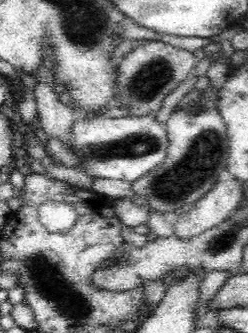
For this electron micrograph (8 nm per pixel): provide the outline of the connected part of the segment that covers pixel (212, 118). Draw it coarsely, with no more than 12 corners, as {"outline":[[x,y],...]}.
{"outline":[[207,77],[165,124],[165,160],[133,181],[160,215],[225,176],[228,140]]}

